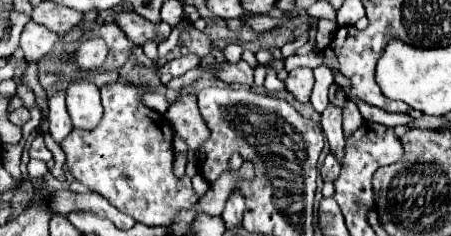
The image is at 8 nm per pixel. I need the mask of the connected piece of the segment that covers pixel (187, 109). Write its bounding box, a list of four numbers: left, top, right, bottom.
[165,93,207,178]

